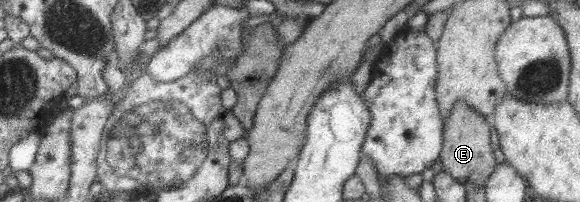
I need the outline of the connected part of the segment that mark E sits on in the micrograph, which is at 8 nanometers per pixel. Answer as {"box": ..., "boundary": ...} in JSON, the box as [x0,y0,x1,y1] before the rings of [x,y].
{"box":[438,101,496,186],"boundary":[[[457,101],[442,123],[442,145],[438,156],[442,169],[463,186],[485,184],[496,165],[493,151],[489,147],[489,127],[491,125],[489,118],[476,113],[463,102]]]}

